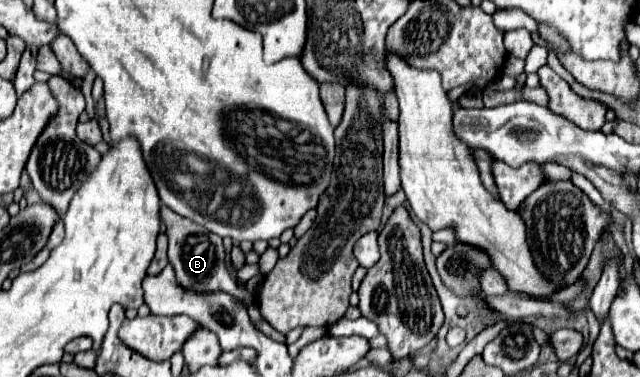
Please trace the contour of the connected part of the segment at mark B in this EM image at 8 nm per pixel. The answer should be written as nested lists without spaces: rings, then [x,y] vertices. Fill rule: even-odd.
[[[160,207],[160,219],[162,223],[166,225],[166,235],[168,235],[168,259],[170,263],[174,265],[174,271],[176,271],[176,279],[182,287],[186,289],[192,289],[192,291],[200,291],[200,293],[206,293],[206,291],[226,291],[234,297],[244,297],[244,303],[250,307],[252,305],[252,299],[248,295],[246,289],[240,289],[232,277],[228,275],[226,271],[226,265],[224,265],[224,247],[222,247],[222,237],[210,233],[206,227],[200,227],[192,221],[188,221],[186,217],[182,215],[176,215],[172,209],[168,207]]]

